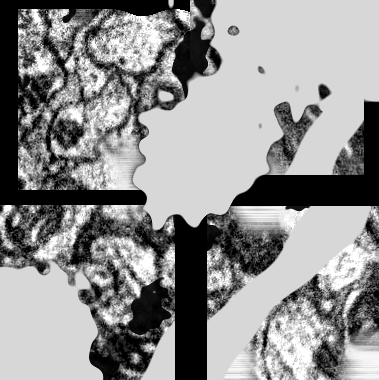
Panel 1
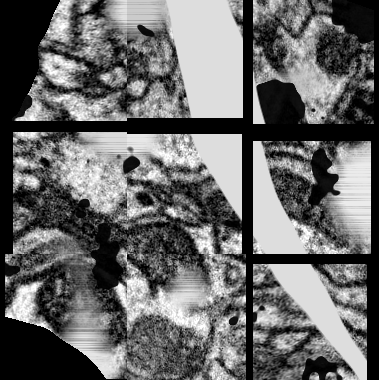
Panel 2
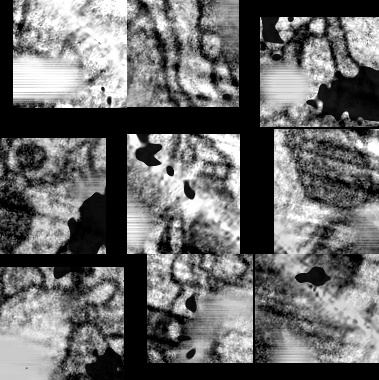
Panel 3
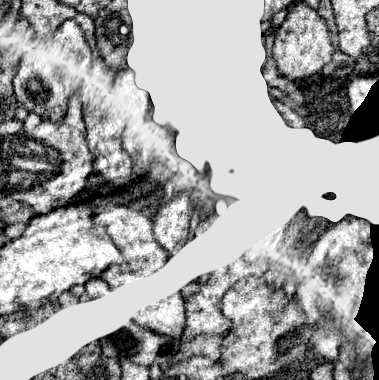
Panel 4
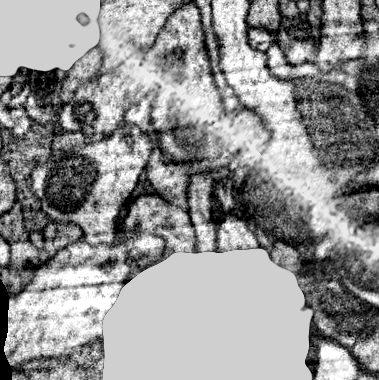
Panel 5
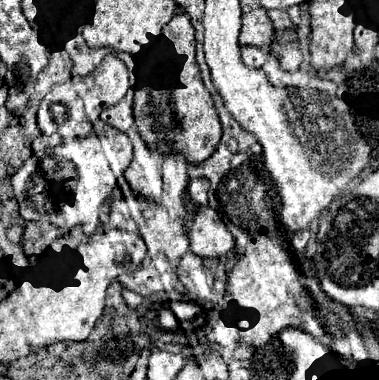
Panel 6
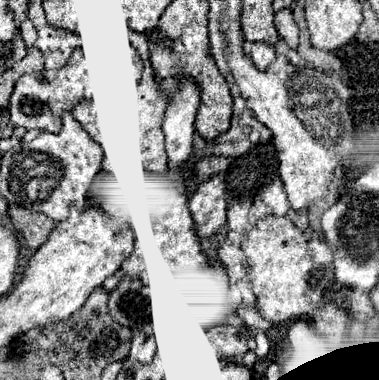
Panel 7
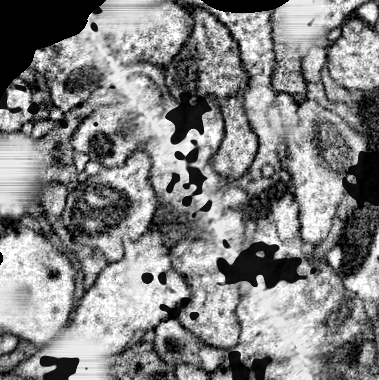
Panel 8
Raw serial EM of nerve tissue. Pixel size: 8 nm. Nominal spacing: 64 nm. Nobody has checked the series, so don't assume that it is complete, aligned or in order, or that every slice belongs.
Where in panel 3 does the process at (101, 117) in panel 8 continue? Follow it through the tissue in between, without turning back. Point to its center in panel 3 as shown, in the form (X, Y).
(42, 151)

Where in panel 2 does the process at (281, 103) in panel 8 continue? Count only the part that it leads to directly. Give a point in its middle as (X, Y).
(289, 341)

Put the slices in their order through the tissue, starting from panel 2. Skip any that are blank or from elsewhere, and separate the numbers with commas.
2, 3, 5, 6, 1, 7, 4, 8

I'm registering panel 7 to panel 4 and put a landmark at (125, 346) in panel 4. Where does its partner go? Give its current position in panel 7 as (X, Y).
(134, 309)

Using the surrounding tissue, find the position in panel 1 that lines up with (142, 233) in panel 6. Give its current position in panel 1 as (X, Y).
(112, 269)

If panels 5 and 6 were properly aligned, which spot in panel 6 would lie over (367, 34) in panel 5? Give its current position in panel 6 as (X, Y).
(359, 46)

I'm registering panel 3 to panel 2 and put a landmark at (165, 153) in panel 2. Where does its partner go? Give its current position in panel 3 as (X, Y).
(164, 261)

